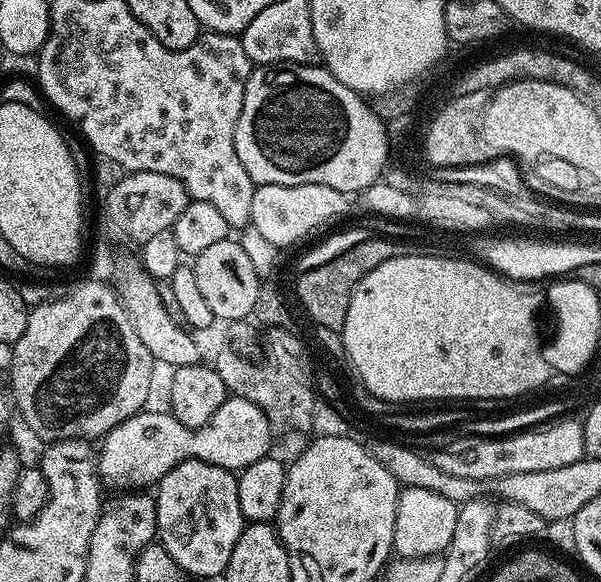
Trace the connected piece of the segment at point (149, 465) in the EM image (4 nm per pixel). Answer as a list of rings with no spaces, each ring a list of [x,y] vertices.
[[[227,398],[216,413],[202,427],[185,427],[176,417],[162,411],[143,409],[132,418],[116,425],[101,440],[102,451],[97,452],[99,476],[107,488],[120,488],[123,492],[150,489],[185,459],[208,461],[220,465],[225,471],[243,471],[252,461],[267,458],[272,436],[272,420],[253,399]]]

